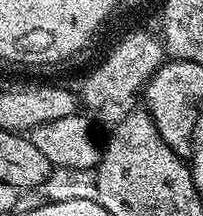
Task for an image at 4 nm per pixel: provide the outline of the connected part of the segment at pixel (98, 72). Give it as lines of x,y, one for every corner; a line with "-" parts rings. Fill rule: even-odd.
136,30
128,34
108,55
101,66
96,66
84,78
84,83
78,86
78,98
92,110
104,110
107,106
120,106
132,97
139,95
152,79
158,67
164,65
166,51
164,43
154,33
147,34
144,30

